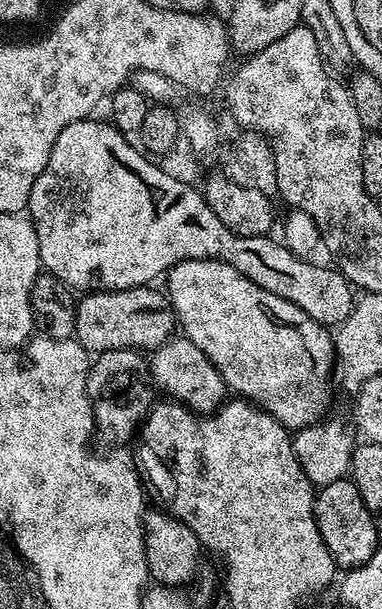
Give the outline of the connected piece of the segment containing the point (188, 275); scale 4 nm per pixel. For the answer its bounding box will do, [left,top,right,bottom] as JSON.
[164,259,334,431]

